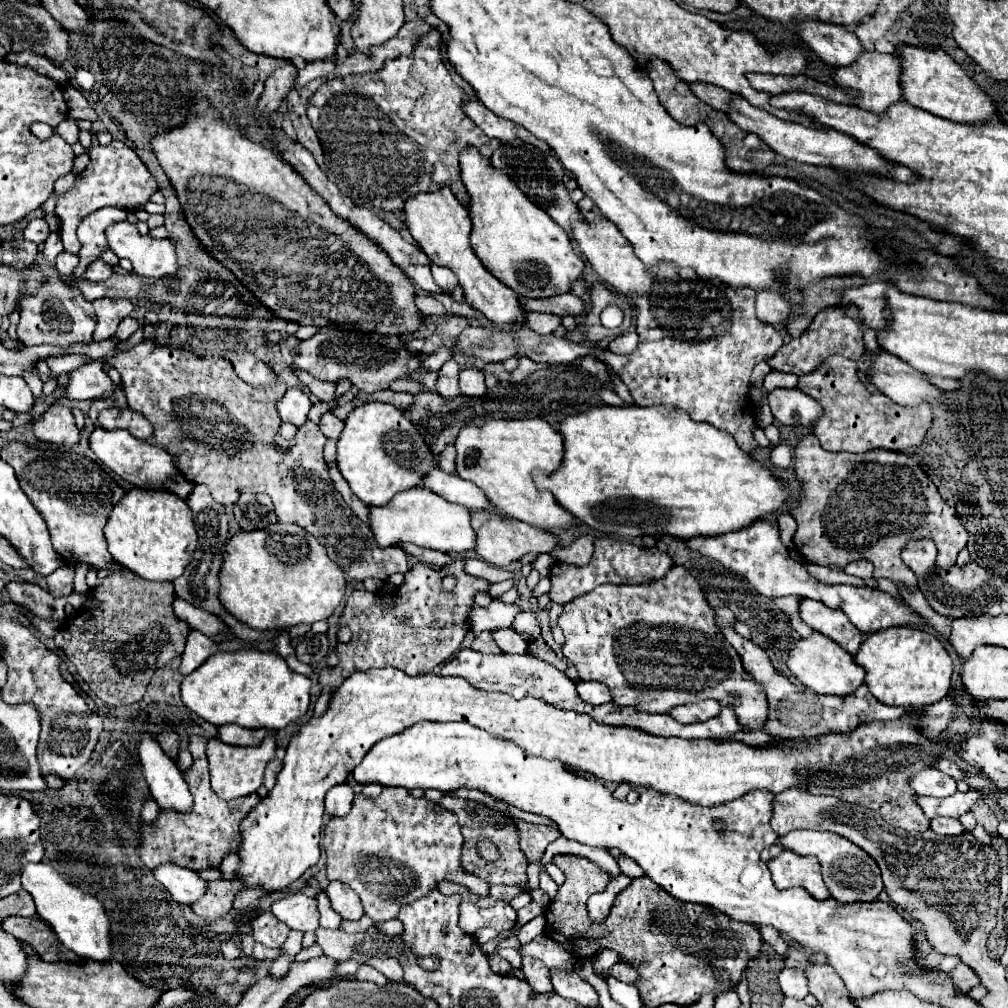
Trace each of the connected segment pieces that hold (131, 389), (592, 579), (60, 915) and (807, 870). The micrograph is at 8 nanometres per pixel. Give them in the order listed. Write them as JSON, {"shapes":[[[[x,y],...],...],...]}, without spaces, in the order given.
{"shapes":[[[[148,340],[140,342],[138,346],[134,346],[124,354],[108,358],[108,364],[112,364],[120,372],[128,406],[134,412],[140,412],[154,426],[154,438],[158,440],[158,444],[166,446],[170,454],[178,456],[180,460],[178,466],[184,478],[194,484],[208,486],[216,502],[230,506],[244,492],[268,494],[276,506],[278,520],[284,524],[296,524],[308,530],[312,536],[316,536],[320,544],[326,546],[328,556],[352,580],[366,580],[370,576],[386,580],[390,574],[396,574],[396,572],[404,574],[408,570],[408,558],[404,550],[398,546],[380,548],[374,542],[372,532],[368,528],[362,528],[362,520],[352,514],[348,504],[342,500],[340,492],[334,488],[328,476],[328,466],[322,458],[326,436],[320,432],[318,424],[310,420],[302,424],[290,448],[282,448],[274,442],[280,430],[276,400],[280,400],[287,390],[280,378],[274,386],[263,389],[254,388],[248,386],[244,380],[240,380],[232,364],[222,356],[212,356],[212,354],[198,356],[184,350],[180,352],[178,348],[162,348]]],[[[602,538],[594,542],[594,554],[592,560],[586,566],[572,566],[566,562],[556,562],[550,570],[550,598],[552,602],[566,604],[578,596],[584,596],[592,592],[600,584],[648,584],[654,580],[660,580],[668,574],[672,568],[672,558],[666,552],[660,552],[658,548],[640,548],[626,540],[612,540]]],[[[28,864],[22,870],[22,888],[34,898],[36,912],[46,920],[56,932],[58,940],[78,954],[80,958],[106,962],[114,956],[112,936],[110,936],[110,918],[104,906],[88,892],[82,892],[74,884],[68,884],[52,866],[46,864]]],[[[784,850],[780,856],[768,862],[768,868],[772,872],[774,884],[784,888],[802,886],[806,888],[816,900],[824,900],[830,896],[828,888],[824,886],[820,862],[814,856],[798,856],[796,852]]]]}

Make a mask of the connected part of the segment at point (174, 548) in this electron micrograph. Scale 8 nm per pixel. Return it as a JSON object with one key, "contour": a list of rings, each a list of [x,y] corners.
{"contour":[[[128,490],[114,506],[104,536],[114,560],[150,582],[172,582],[182,576],[196,548],[192,510],[180,496],[164,490]]]}

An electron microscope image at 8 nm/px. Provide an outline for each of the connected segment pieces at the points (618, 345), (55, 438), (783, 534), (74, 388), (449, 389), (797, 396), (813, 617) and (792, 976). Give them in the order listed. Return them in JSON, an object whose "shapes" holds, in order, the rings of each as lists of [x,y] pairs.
{"shapes":[[[[626,332],[618,338],[614,338],[608,348],[614,352],[614,354],[632,354],[638,346],[638,334],[636,332]]],[[[52,404],[44,412],[44,418],[34,424],[34,436],[54,446],[76,446],[80,440],[70,408],[60,404]]],[[[780,514],[778,516],[778,526],[780,526],[780,540],[790,550],[792,548],[792,536],[796,532],[796,522],[790,514]]],[[[96,360],[84,368],[78,368],[72,372],[70,384],[64,388],[66,398],[76,400],[96,400],[104,398],[108,394],[116,392],[116,384],[110,380],[110,376],[102,370],[106,360]]],[[[448,360],[440,372],[438,372],[438,394],[442,394],[444,398],[454,398],[460,394],[458,390],[458,374],[460,374],[460,366],[454,360]]],[[[800,388],[774,390],[768,394],[768,402],[774,418],[790,428],[806,428],[824,416],[824,408]]],[[[802,598],[798,602],[798,612],[800,612],[800,618],[808,626],[812,626],[816,632],[836,640],[850,654],[858,652],[862,634],[858,632],[858,628],[850,624],[848,616],[840,608],[830,608],[818,600]]],[[[784,968],[778,976],[784,996],[802,1000],[808,996],[808,980],[800,968]]]]}

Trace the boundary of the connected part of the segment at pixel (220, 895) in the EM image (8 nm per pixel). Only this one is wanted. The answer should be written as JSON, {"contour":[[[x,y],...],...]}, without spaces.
{"contour":[[[216,880],[210,882],[210,890],[208,896],[200,898],[196,904],[192,904],[190,908],[208,920],[218,920],[224,918],[230,910],[232,910],[232,900],[238,892],[238,888],[242,888],[242,880]]]}

